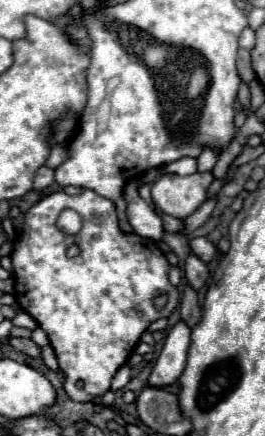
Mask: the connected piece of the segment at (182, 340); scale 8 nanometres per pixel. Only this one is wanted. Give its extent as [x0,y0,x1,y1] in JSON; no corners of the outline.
[147,321,191,387]

